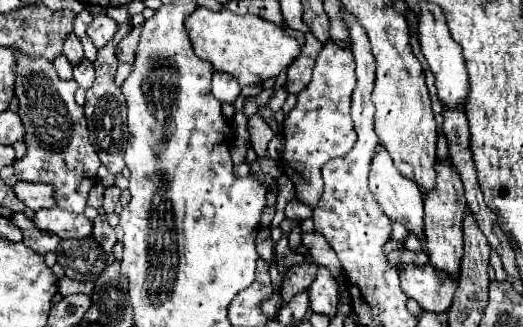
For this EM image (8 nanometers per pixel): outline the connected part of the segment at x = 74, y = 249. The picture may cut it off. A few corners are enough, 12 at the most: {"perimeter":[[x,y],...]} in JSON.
{"perimeter":[[93,237],[67,239],[57,263],[67,277],[97,281],[107,253]]}

